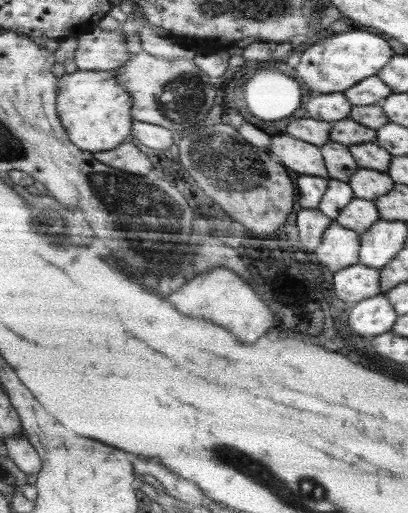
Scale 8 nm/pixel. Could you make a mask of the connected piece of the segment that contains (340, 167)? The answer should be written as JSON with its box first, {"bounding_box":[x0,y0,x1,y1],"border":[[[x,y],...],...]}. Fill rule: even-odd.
{"bounding_box":[321,142,360,182],"border":[[[327,142],[321,146],[325,150],[325,162],[329,162],[330,180],[335,179],[341,182],[349,182],[353,173],[360,170],[348,145],[337,144],[337,142]]]}

